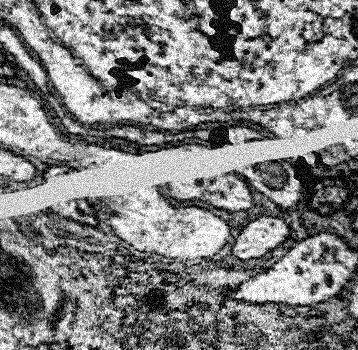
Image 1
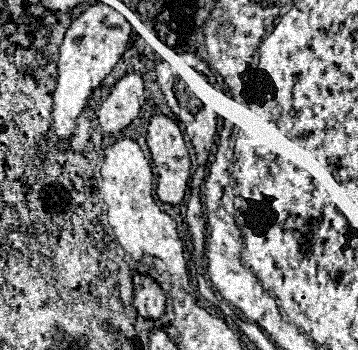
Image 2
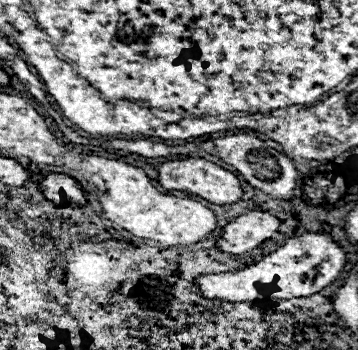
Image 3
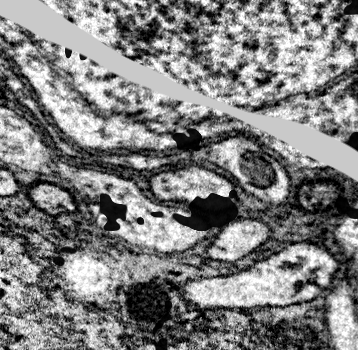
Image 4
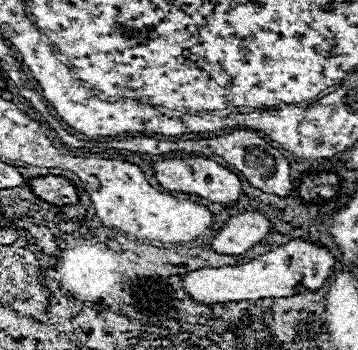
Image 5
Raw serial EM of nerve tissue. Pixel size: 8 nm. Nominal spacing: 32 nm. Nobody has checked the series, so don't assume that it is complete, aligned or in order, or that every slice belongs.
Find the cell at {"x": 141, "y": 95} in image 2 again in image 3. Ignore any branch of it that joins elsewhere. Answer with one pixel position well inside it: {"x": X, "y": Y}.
{"x": 243, "y": 235}

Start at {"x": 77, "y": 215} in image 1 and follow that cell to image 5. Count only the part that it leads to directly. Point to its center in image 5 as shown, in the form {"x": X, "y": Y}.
{"x": 58, "y": 191}

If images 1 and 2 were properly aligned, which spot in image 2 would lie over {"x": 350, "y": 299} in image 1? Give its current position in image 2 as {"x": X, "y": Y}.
{"x": 69, "y": 4}

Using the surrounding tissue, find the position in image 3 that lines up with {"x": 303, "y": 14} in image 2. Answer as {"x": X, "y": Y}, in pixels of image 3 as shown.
{"x": 338, "y": 67}

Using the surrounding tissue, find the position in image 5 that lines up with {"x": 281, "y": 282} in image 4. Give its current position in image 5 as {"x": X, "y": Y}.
{"x": 286, "y": 275}

